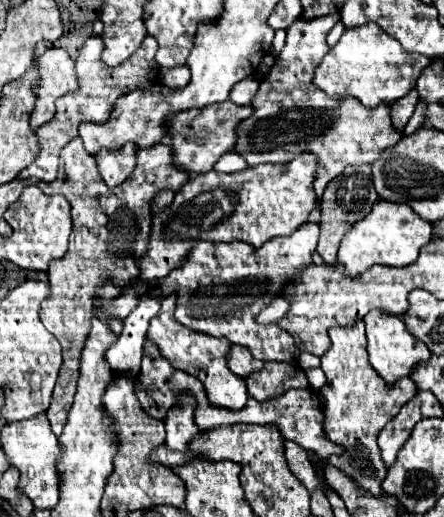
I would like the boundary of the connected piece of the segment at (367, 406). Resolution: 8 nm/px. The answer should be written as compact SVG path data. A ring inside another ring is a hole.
M361 320L353 326L335 326L331 330L337 330L337 334L329 334L331 346L321 356L321 368L327 376L327 384L321 388L323 396L327 398L325 434L331 442L343 446L345 452L323 462L341 468L361 488L381 496L381 482L387 476L387 466L379 460L377 434L401 410L401 406L417 394L417 386L409 376L397 380L395 384L387 384L383 378L379 378L379 374L375 374L375 370L371 370L367 358L367 338L363 334Z

